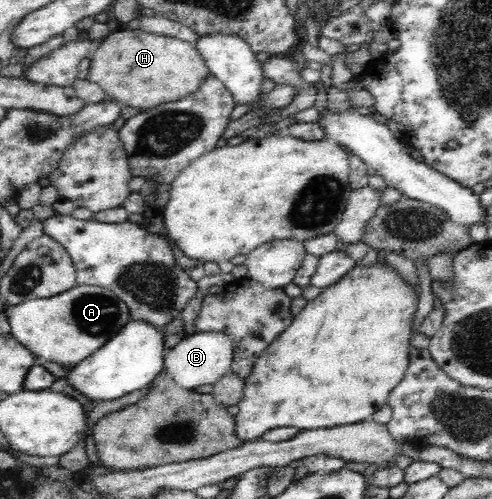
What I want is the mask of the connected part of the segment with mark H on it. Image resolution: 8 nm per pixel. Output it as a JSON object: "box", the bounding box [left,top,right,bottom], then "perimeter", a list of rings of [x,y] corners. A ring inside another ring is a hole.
{"box":[87,27,211,109],"perimeter":[[[125,27],[123,31],[111,33],[95,51],[91,57],[91,67],[87,81],[97,83],[105,89],[104,101],[119,102],[123,106],[138,107],[139,109],[151,109],[153,106],[161,105],[165,102],[178,101],[188,97],[197,91],[198,87],[211,76],[204,58],[194,48],[194,45],[175,39],[175,37],[165,37],[145,33]]]}

